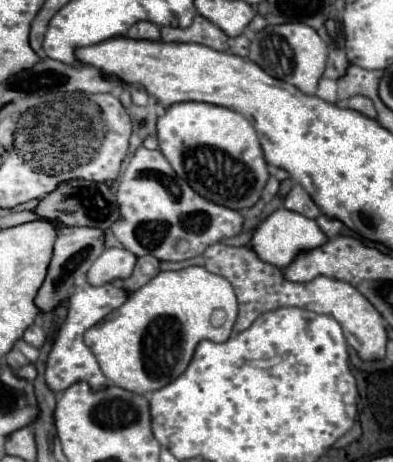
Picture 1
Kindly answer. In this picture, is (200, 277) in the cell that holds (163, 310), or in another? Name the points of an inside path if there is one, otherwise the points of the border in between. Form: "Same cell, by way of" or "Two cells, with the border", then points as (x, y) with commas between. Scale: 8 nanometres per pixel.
Same cell, by way of (176, 289)

